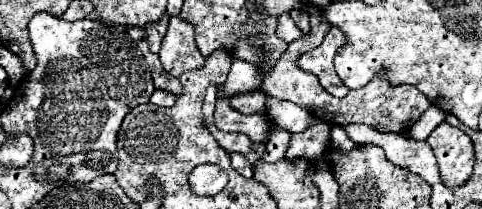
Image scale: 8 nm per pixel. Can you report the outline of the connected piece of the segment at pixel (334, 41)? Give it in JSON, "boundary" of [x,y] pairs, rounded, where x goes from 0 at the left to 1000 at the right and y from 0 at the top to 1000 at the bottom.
{"boundary":[[[685,129],[668,211],[631,263],[618,273],[618,321],[627,340],[643,340],[664,378],[664,407],[689,445],[693,464],[714,464],[718,455],[718,416],[710,407],[705,368],[697,359],[693,325],[693,273],[701,254],[701,234],[718,206],[714,187],[714,148],[701,129]]]}

